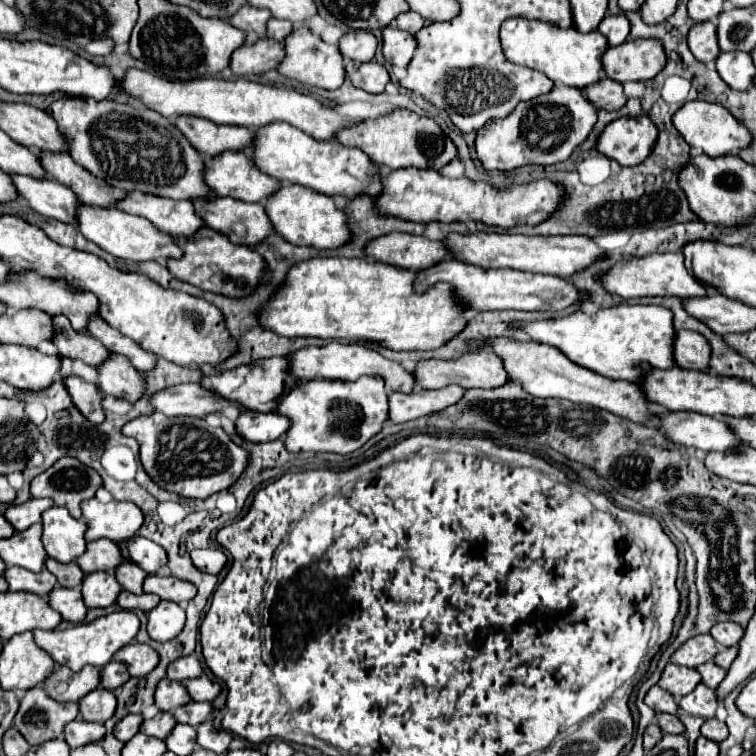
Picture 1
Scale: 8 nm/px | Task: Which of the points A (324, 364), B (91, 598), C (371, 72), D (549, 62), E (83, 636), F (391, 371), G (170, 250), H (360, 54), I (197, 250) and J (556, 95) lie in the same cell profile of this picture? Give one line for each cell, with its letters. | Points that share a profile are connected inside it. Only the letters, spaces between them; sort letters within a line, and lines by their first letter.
A F
B
C
D
E
G
H
I
J

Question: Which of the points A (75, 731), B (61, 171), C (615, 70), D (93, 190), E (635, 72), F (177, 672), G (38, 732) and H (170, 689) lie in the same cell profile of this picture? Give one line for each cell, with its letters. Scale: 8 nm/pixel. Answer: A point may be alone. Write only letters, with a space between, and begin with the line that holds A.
A
B D
C E
F
G
H

